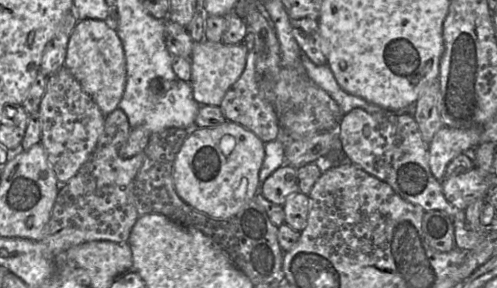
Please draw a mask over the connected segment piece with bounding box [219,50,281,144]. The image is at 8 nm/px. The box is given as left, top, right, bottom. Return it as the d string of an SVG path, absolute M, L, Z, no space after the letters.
M252 50L247 53L247 61L243 73L227 91L219 107L228 121L240 124L252 131L266 144L279 139L281 128L277 112L259 91L255 79L255 69L256 54Z

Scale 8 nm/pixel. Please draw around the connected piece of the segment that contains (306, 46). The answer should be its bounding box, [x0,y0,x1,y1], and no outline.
[291,18,327,65]

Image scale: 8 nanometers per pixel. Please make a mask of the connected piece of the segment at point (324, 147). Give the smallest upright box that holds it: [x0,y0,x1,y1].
[284,130,343,169]

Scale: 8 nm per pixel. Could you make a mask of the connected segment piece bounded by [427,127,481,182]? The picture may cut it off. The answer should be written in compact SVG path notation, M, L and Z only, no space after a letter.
M443 127L428 144L428 161L431 173L443 181L449 162L461 153L480 144L481 129L455 129Z

